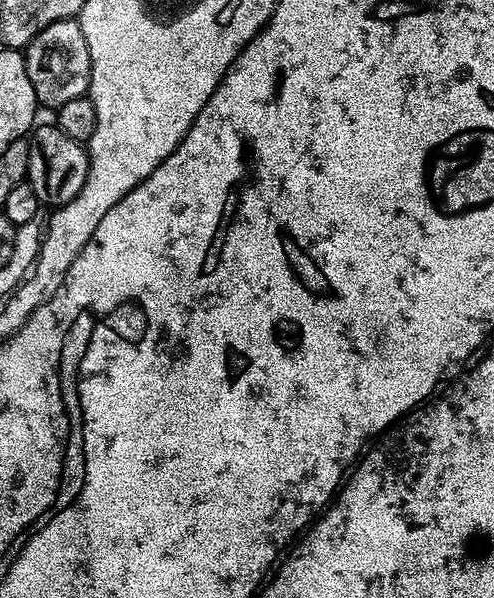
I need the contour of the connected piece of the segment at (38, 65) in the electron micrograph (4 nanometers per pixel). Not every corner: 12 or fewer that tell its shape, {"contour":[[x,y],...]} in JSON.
{"contour":[[78,18],[27,44],[40,108],[88,94],[91,58]]}

